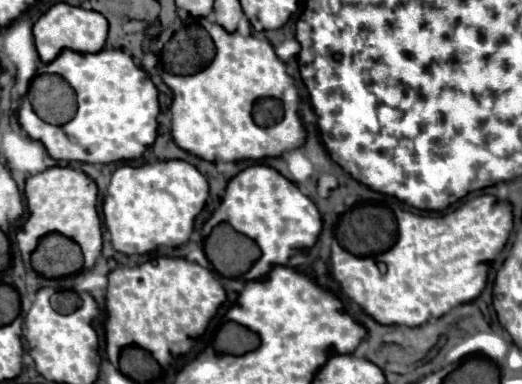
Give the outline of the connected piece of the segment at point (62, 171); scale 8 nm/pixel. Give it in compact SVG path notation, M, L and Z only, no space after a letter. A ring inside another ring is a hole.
M54 166L40 174L34 174L26 180L26 202L30 216L26 224L16 232L16 240L24 258L24 264L30 268L30 254L36 250L38 240L50 232L64 234L80 244L84 252L84 268L92 268L100 250L102 250L102 232L100 232L100 218L96 212L98 200L98 186L96 182L86 176L82 170L74 170L71 166Z

